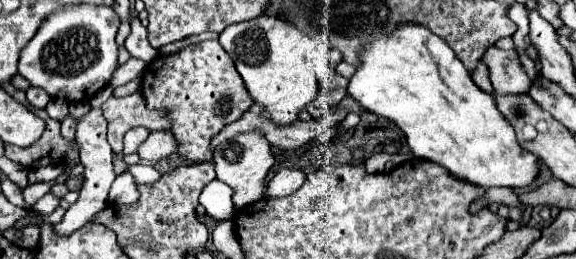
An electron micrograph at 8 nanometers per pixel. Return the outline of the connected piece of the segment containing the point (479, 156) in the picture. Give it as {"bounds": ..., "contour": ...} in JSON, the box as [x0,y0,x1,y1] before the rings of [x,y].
{"bounds":[346,24,540,188],"contour":[[[396,24],[392,32],[366,42],[360,50],[360,64],[356,66],[354,76],[348,80],[346,94],[364,110],[394,122],[406,134],[408,146],[416,158],[436,162],[466,182],[480,184],[484,188],[524,188],[540,170],[538,158],[520,148],[514,128],[504,120],[494,98],[472,82],[468,70],[456,58],[452,48],[422,24]]]}

